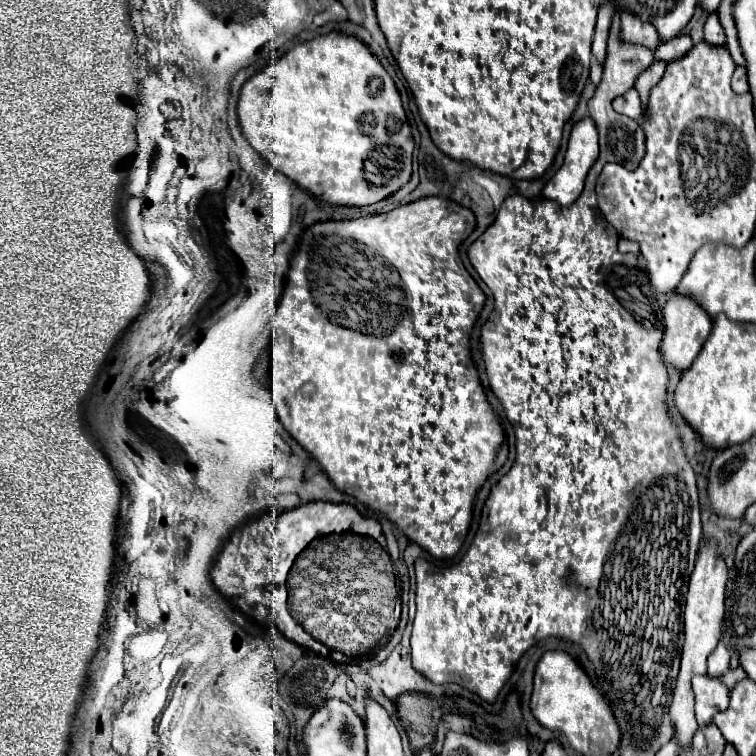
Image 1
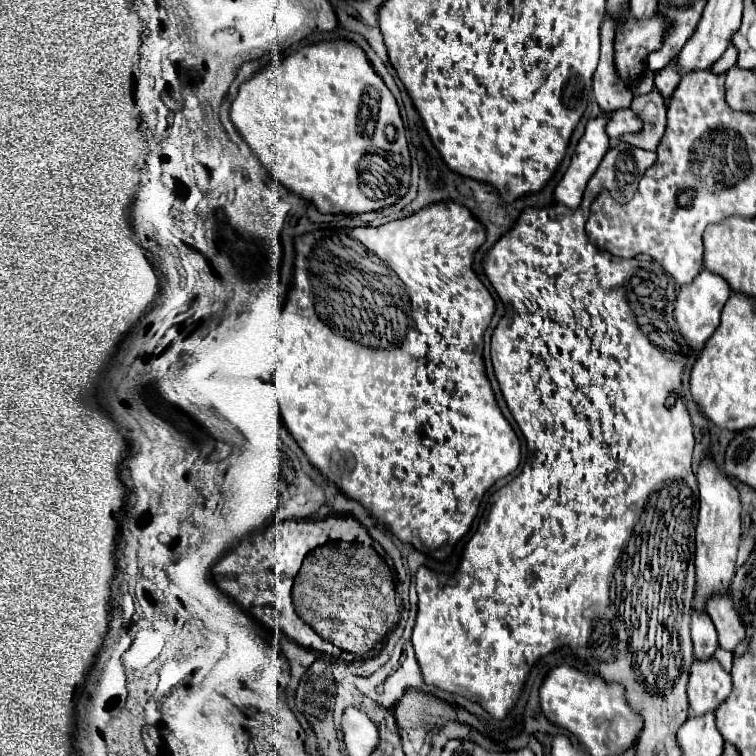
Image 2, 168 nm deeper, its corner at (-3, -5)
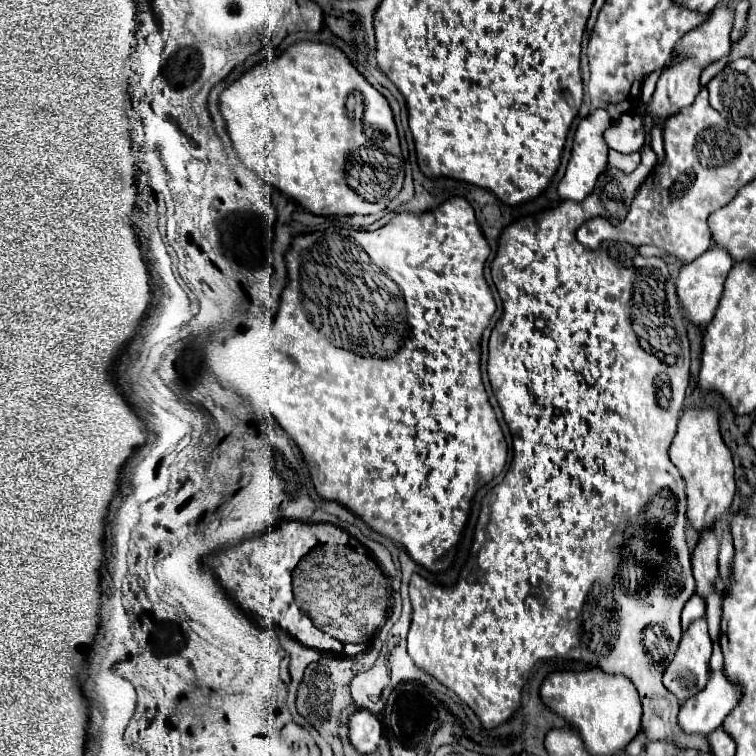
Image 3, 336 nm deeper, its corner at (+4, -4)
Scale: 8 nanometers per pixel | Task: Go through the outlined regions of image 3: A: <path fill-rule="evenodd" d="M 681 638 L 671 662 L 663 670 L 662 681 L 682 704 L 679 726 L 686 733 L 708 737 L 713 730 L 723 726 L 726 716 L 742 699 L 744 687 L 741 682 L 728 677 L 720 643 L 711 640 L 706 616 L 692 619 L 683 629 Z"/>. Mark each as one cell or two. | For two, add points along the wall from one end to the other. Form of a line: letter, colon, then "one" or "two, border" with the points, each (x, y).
A: two, border (713, 643), (712, 653), (708, 662), (709, 678), (706, 685), (699, 692), (681, 703)

